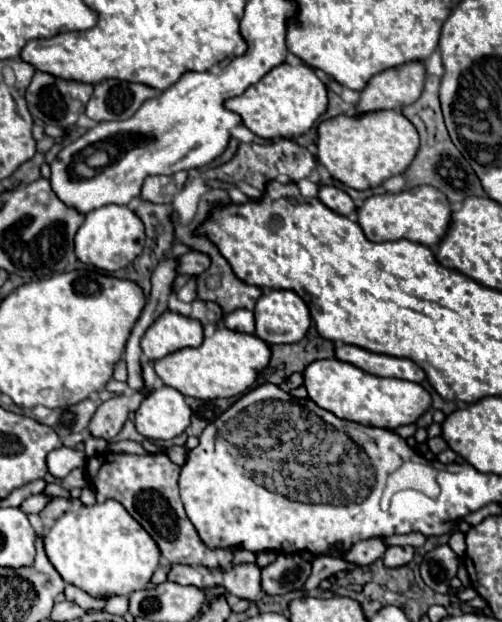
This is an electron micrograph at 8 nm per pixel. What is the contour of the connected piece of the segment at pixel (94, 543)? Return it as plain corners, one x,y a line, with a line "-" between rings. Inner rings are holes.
114,499
66,511
46,533
44,547
50,563
66,583
100,599
144,589
160,565
160,551
154,539

